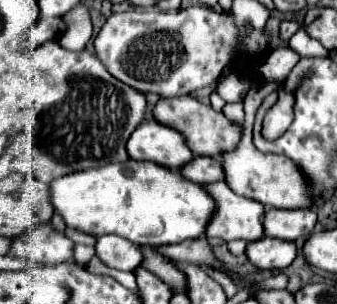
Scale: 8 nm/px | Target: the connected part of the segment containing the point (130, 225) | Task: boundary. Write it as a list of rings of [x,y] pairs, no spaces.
[[[135,160],[61,176],[49,184],[49,198],[67,228],[97,238],[103,234],[117,234],[143,248],[177,244],[187,238],[203,236],[215,210],[213,198],[201,184],[189,182],[179,172],[159,164]]]

